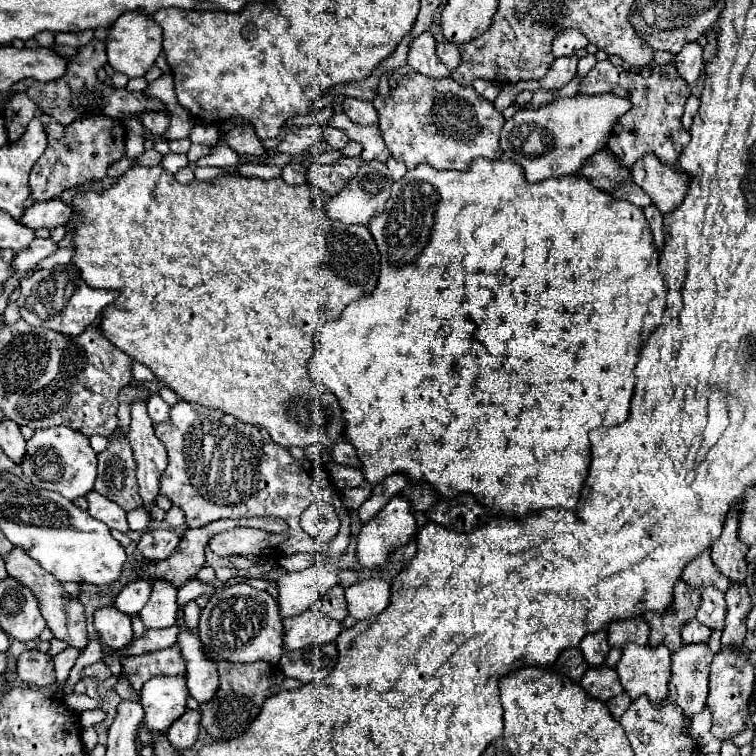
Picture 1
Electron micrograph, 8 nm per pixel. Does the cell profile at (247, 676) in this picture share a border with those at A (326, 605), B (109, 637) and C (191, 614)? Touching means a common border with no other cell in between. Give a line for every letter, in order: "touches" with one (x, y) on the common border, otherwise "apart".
A: apart
B: apart
C: apart

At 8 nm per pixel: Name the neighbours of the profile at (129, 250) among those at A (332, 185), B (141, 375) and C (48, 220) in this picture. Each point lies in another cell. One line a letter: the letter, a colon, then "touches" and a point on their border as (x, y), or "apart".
A: touches (318, 188)
B: touches (147, 367)
C: touches (70, 215)

